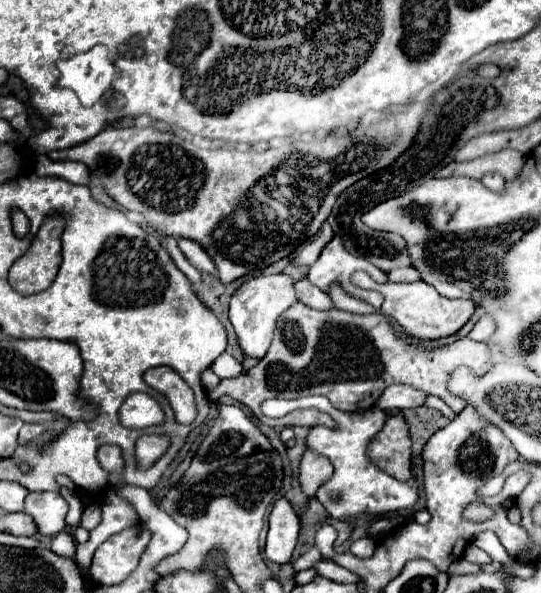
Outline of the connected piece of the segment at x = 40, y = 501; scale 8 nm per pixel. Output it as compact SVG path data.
M30 492L24 500L24 512L34 518L36 526L38 526L38 534L56 536L66 526L64 518L66 518L66 512L68 512L68 502L58 492Z

